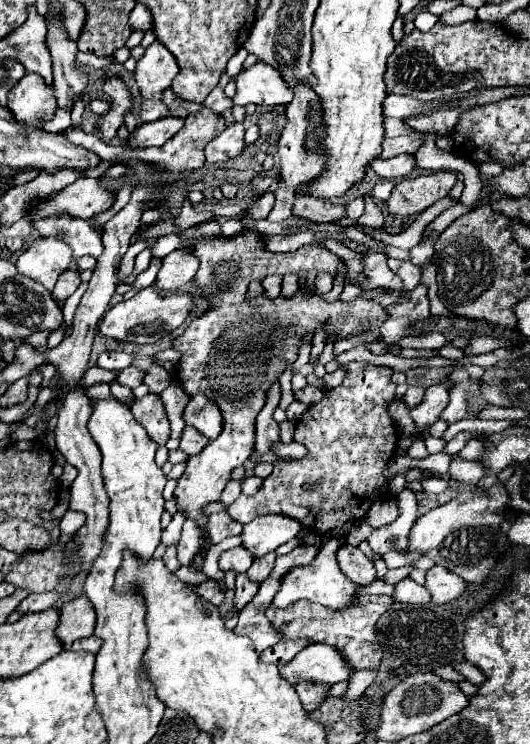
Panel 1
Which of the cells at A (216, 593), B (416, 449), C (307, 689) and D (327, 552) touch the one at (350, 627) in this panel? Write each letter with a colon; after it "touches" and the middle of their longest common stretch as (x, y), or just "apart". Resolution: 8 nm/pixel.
A: apart
B: apart
C: apart
D: touches (317, 604)

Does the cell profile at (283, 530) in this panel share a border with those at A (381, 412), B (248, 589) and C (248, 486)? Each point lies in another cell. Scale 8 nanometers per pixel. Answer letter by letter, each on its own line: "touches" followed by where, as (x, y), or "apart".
A: touches (275, 514)
B: apart
C: apart

